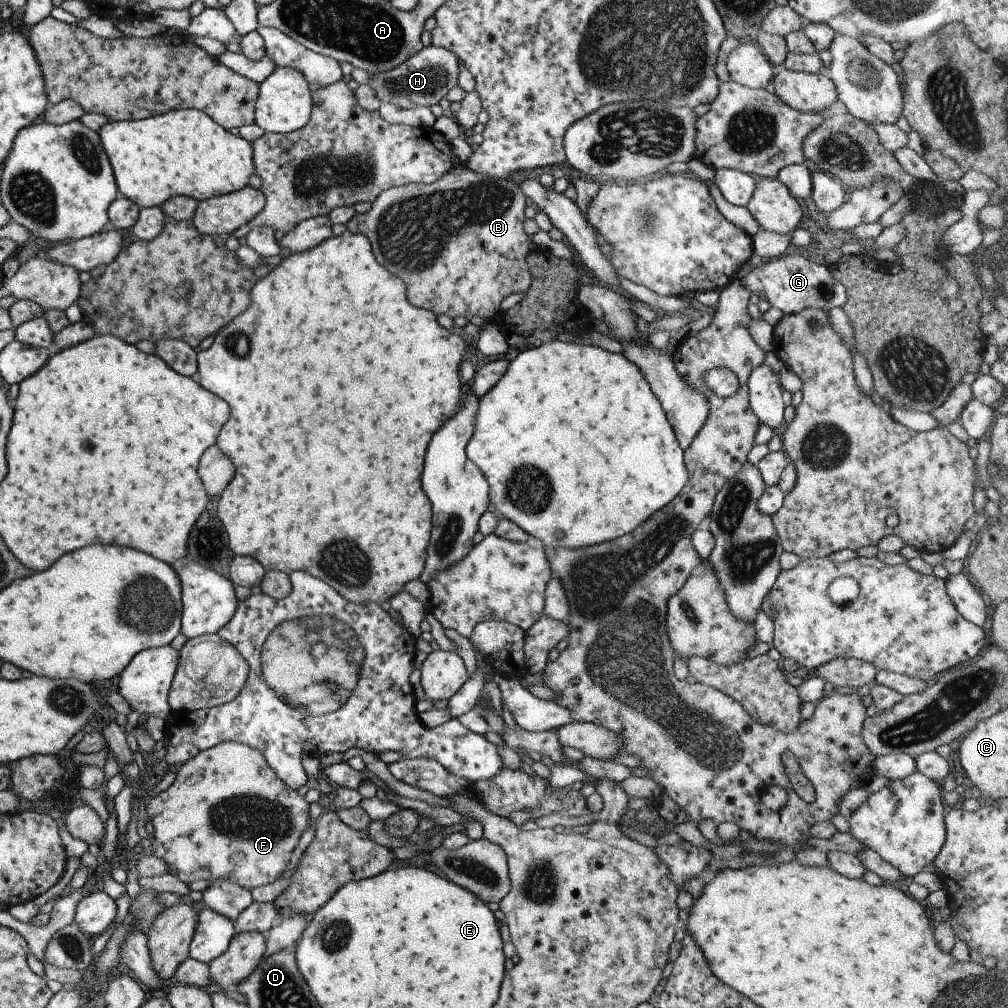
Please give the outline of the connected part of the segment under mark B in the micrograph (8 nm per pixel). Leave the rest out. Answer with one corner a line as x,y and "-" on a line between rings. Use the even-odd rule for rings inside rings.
464,169
460,174
453,174
451,171
443,173
441,178
435,182
424,185
423,183
409,183
405,186
391,187
384,190
371,203
369,210
364,213
355,213
344,225
347,233
352,235
363,235
370,242
373,256
375,260
387,268
389,272
393,272
399,280
403,280
403,284
407,286
407,300
413,306
419,306
432,312
434,315
445,314
451,319
454,316
479,316
492,321
498,311
499,302
502,298
507,298
509,294
516,292
525,293
530,287
530,270
526,263
526,256
530,250
530,236
523,230
523,209
525,206
525,195
521,192
519,186
508,179
488,177
484,174

